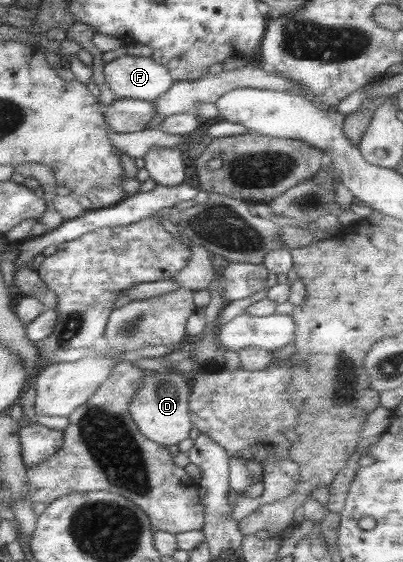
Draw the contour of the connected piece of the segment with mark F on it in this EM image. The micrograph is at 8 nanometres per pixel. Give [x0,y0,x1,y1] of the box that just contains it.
[105,56,175,102]

